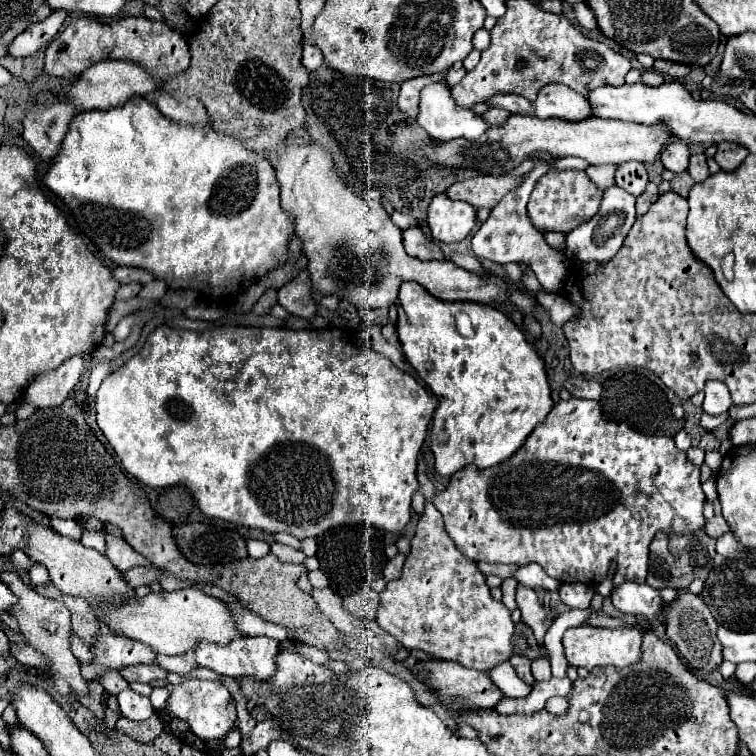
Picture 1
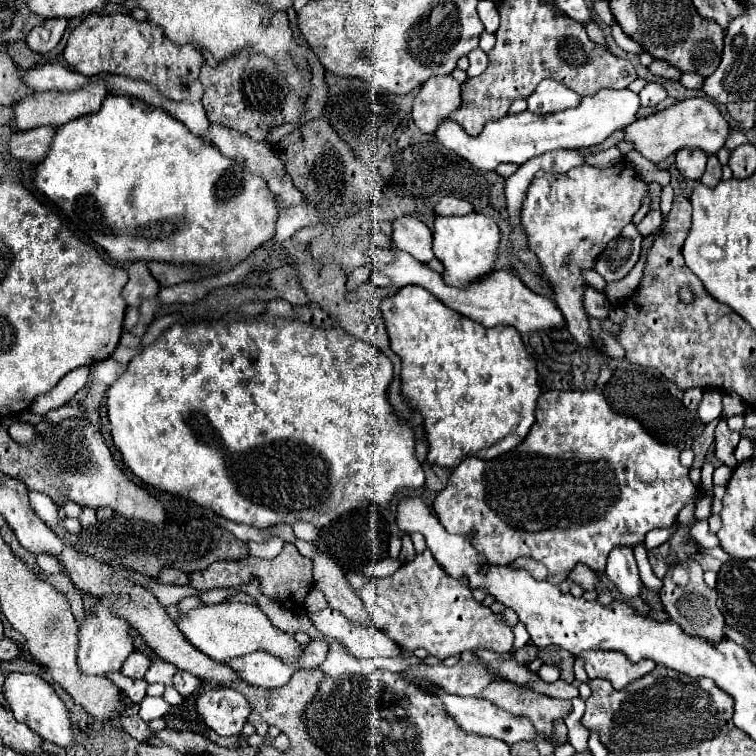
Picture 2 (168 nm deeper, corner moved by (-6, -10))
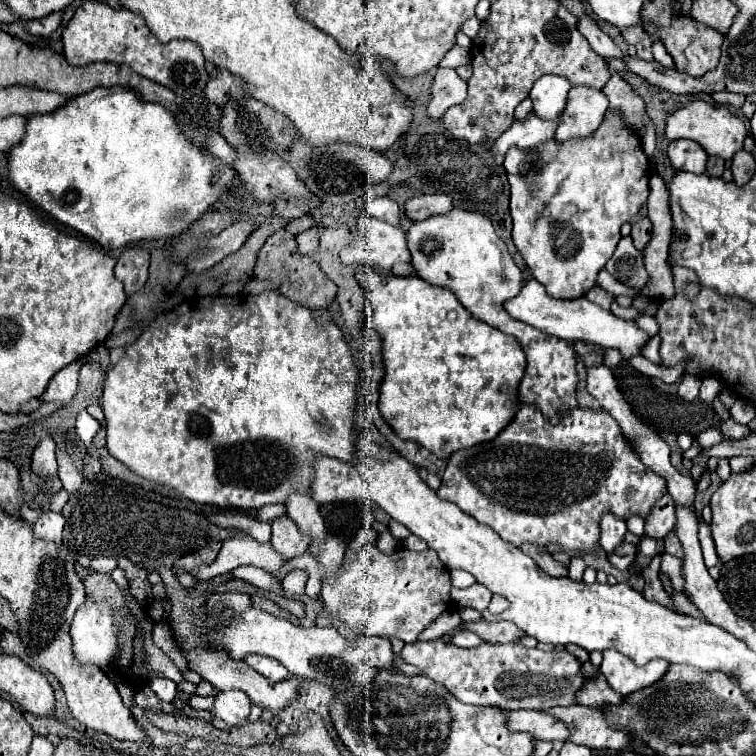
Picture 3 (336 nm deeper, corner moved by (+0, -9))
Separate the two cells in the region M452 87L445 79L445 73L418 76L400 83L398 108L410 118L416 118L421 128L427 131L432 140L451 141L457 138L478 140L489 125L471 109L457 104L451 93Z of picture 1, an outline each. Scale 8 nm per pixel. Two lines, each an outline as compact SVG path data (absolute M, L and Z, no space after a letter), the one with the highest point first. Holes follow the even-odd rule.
M436 73L433 75L418 76L400 83L398 94L398 108L410 118L416 118L418 115L418 104L420 93L428 84L439 83L445 79L445 73Z
M447 79L424 87L420 93L418 115L416 117L417 123L427 131L432 140L451 141L461 137L478 140L489 128L489 125L476 112L457 104L451 90L452 87L447 83Z

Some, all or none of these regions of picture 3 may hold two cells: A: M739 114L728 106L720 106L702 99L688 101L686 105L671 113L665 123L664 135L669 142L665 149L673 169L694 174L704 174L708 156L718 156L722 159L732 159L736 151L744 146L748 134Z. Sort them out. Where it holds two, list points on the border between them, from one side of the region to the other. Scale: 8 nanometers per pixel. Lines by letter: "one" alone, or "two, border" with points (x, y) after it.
A: two, border (670, 142), (679, 138), (689, 138), (694, 140), (707, 156)

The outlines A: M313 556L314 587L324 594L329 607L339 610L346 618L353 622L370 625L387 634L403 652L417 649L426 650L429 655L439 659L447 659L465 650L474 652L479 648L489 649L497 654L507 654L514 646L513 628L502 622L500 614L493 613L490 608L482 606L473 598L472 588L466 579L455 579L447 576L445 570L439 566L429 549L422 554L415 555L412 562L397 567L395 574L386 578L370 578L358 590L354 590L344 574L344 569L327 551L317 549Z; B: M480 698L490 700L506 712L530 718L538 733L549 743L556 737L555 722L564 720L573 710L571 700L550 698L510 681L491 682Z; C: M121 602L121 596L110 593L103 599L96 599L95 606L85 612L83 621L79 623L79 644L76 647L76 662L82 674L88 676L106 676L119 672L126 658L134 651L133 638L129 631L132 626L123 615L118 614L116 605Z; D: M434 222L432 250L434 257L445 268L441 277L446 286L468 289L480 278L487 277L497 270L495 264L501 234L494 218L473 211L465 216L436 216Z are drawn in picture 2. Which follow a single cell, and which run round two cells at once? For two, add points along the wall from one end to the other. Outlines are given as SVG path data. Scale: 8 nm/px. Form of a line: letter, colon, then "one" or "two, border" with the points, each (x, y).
A: two, border (355, 591), (354, 593), (362, 604), (370, 624)
B: one
C: one
D: one

